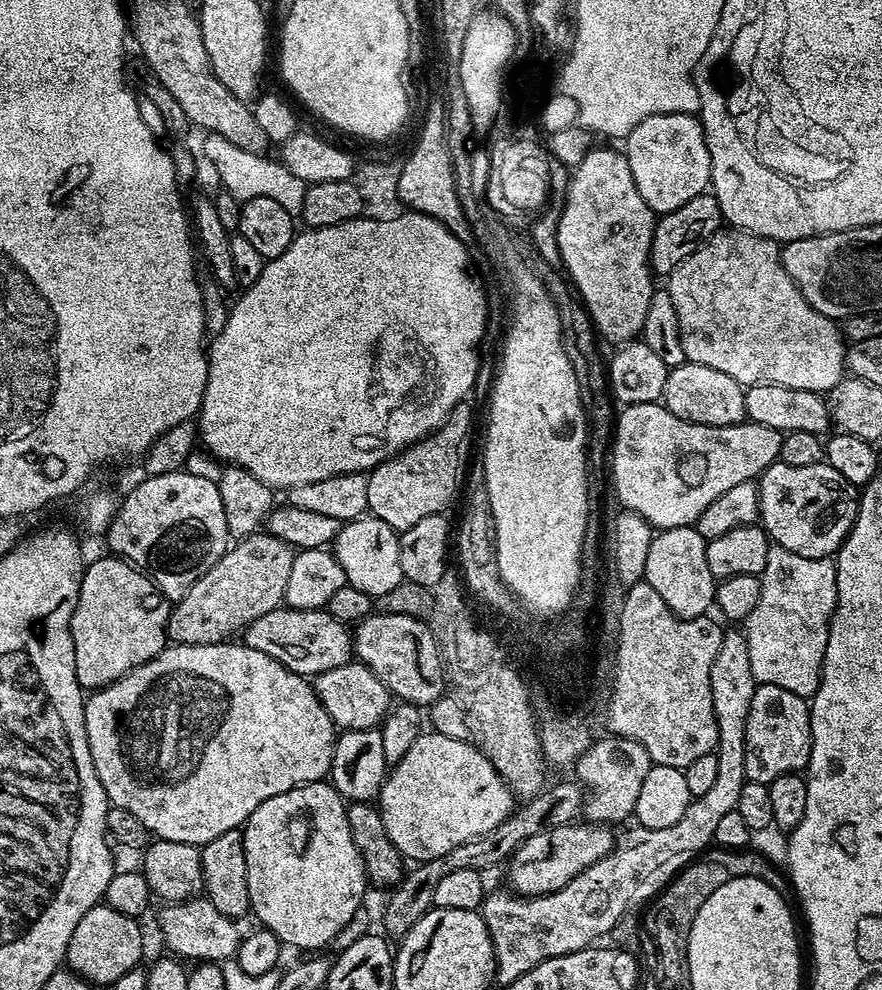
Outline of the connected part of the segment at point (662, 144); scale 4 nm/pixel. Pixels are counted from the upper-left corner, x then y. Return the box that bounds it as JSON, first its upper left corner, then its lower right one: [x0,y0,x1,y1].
[623,114,712,214]

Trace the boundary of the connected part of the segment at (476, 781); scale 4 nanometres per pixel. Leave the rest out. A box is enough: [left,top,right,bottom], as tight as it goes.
[378,730,514,862]

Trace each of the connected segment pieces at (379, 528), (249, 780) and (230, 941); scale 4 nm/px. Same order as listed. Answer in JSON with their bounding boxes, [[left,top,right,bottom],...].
[[334,514,404,596],[84,642,338,846],[160,898,242,962]]

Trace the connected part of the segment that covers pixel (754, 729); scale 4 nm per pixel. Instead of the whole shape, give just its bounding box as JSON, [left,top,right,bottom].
[746,684,812,784]

